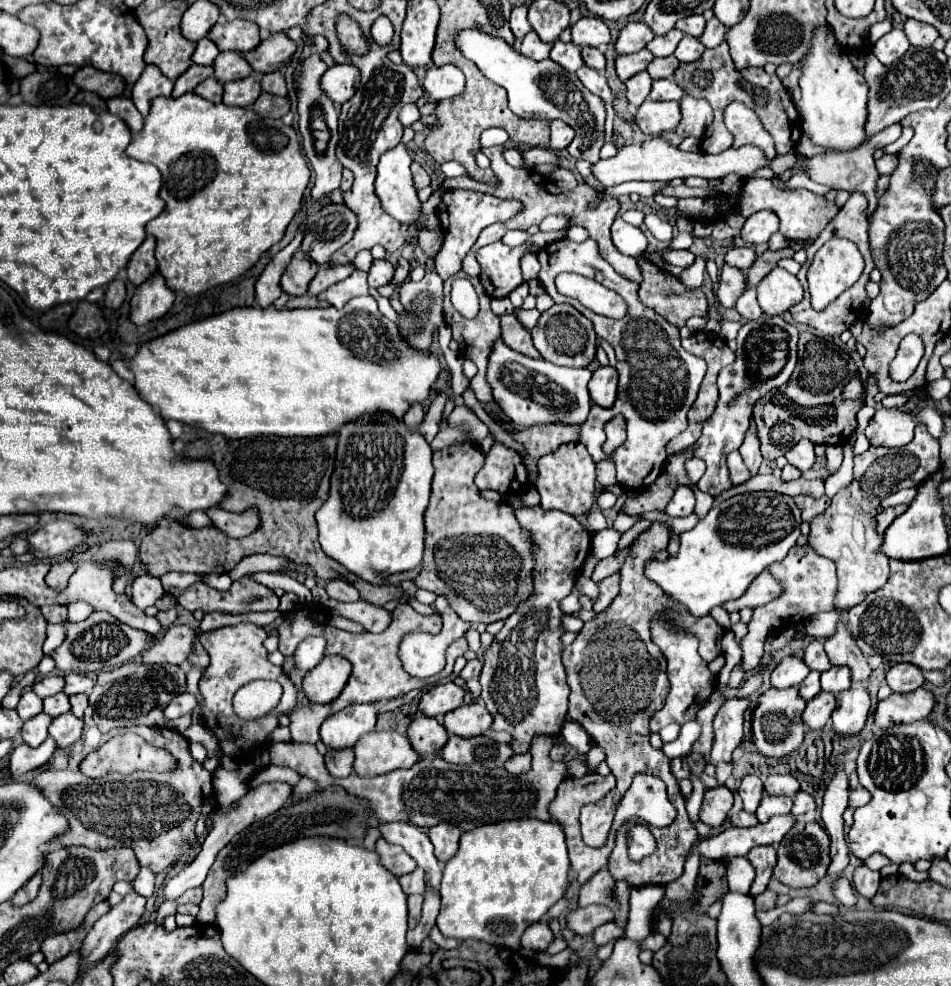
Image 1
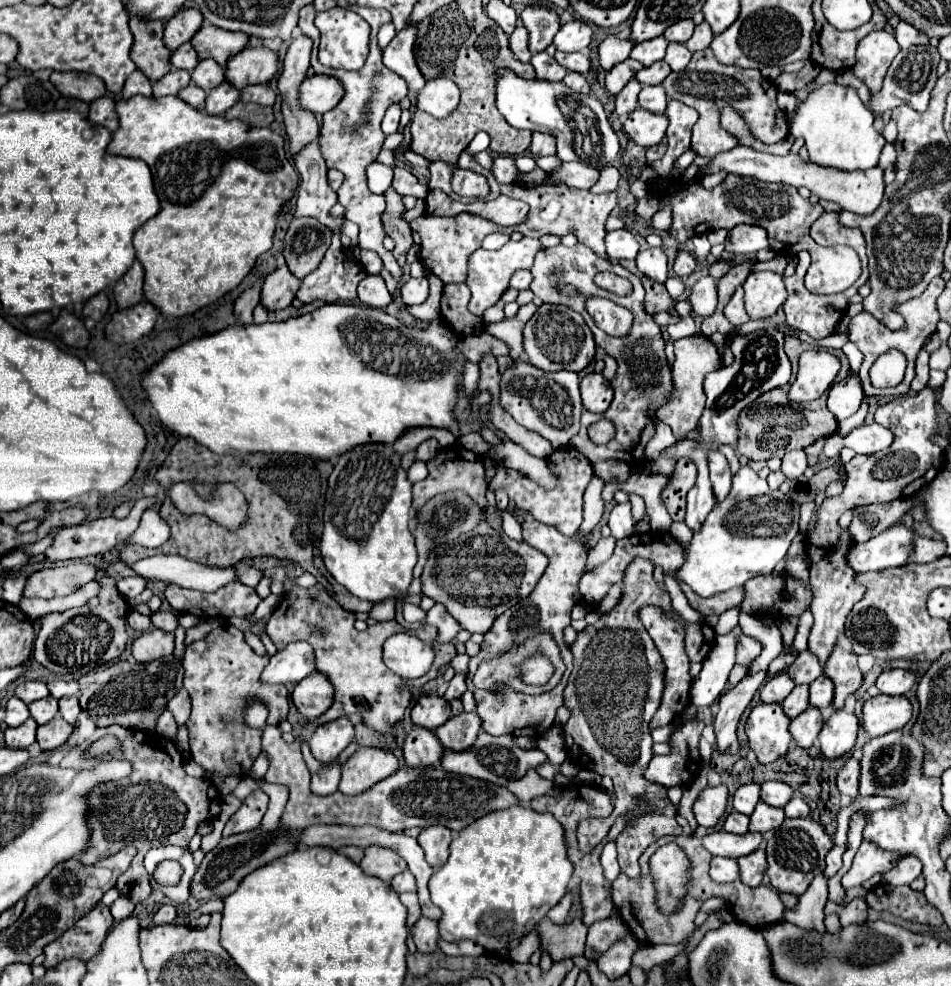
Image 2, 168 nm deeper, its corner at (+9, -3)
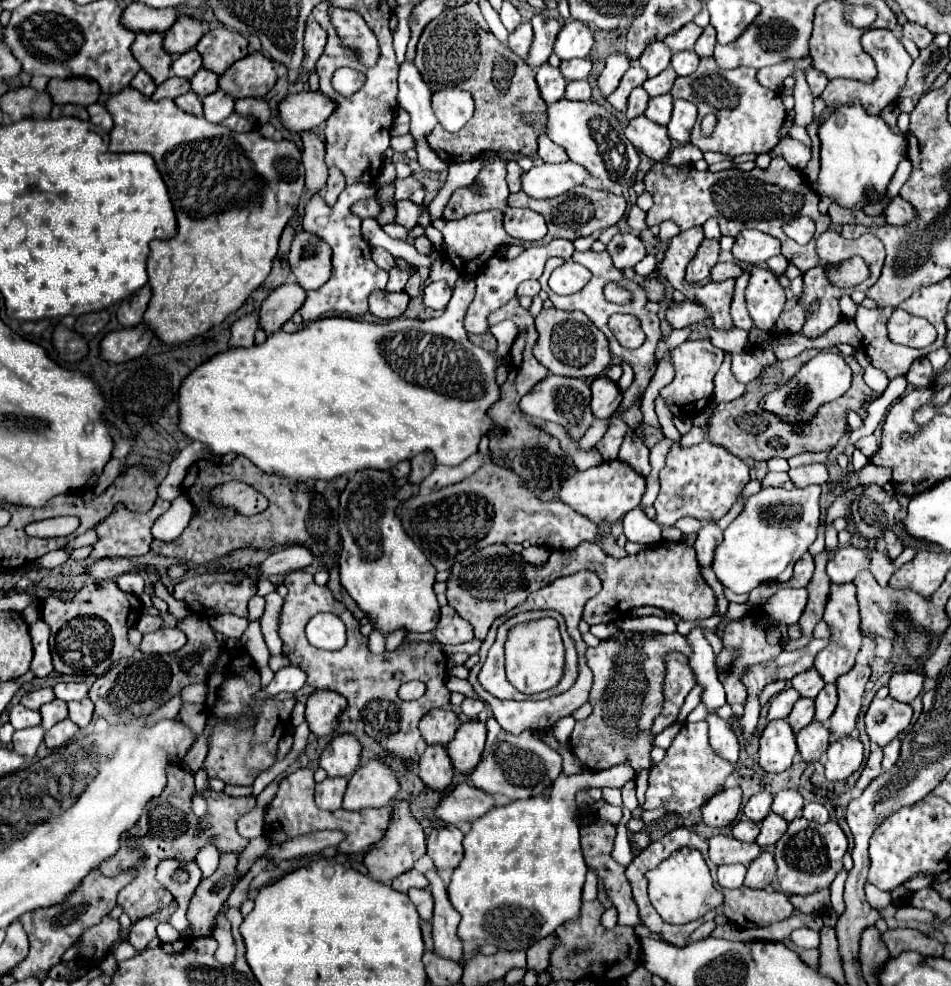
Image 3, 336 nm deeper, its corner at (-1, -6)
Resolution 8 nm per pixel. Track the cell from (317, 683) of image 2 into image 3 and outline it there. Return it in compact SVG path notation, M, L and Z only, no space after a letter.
M316 690L306 702L306 722L314 736L330 736L338 728L338 716L346 710L346 700L338 692Z

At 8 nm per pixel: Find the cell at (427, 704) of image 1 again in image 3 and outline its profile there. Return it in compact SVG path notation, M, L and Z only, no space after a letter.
M436 708L420 720L420 734L426 744L446 746L454 738L458 726L460 726L460 720L452 710L446 710L446 708L438 710Z

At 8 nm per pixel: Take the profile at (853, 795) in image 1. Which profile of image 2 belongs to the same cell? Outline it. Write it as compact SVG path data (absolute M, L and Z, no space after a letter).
M850 757L844 767L838 771L838 777L836 777L836 785L838 785L838 791L842 795L848 795L850 799L856 799L858 797L858 759Z

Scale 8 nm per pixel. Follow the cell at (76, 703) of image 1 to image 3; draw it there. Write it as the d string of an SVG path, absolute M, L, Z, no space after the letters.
M84 698L80 702L68 702L68 708L70 708L70 718L80 726L80 728L86 728L92 720L92 714L94 714L94 704L90 698Z

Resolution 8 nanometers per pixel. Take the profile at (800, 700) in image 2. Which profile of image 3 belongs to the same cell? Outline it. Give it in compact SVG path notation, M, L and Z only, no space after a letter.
M800 698L800 700L794 704L794 708L792 708L790 716L788 716L788 724L790 724L792 732L798 734L798 732L800 732L804 726L808 726L812 720L814 720L814 700L810 700L810 698Z

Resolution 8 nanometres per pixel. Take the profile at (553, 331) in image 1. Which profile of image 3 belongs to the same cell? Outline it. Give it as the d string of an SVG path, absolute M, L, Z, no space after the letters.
M556 308L542 310L536 316L538 342L534 346L536 360L550 372L570 378L596 378L610 366L610 348L606 336L582 314Z

